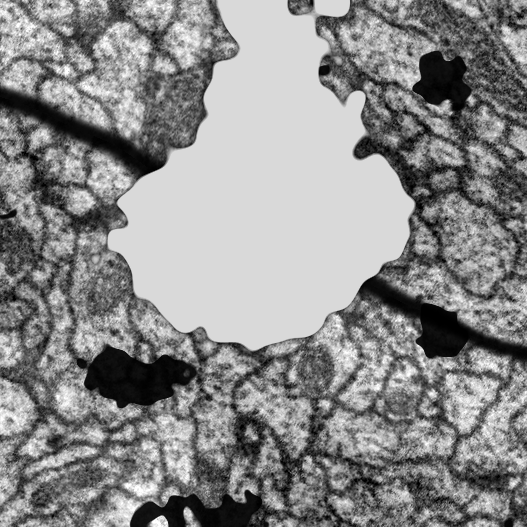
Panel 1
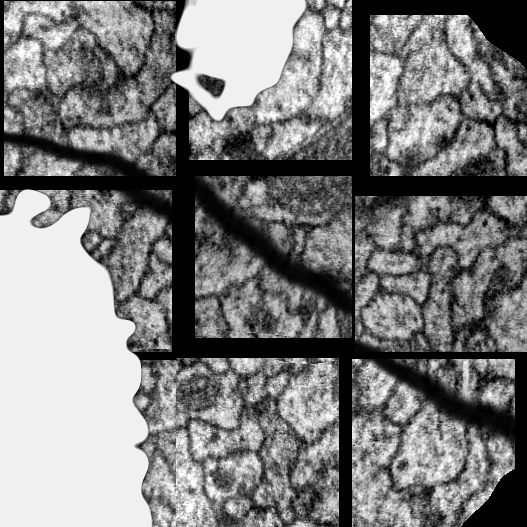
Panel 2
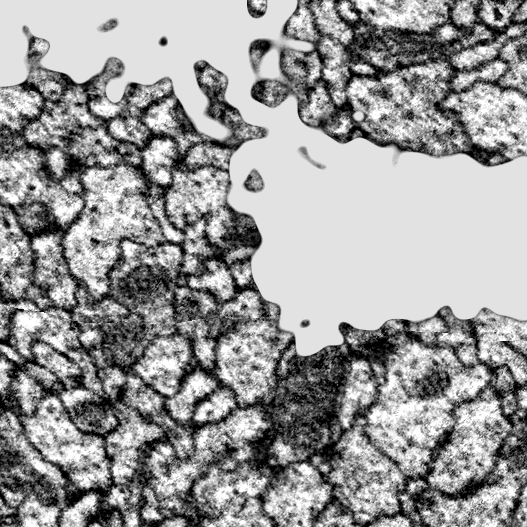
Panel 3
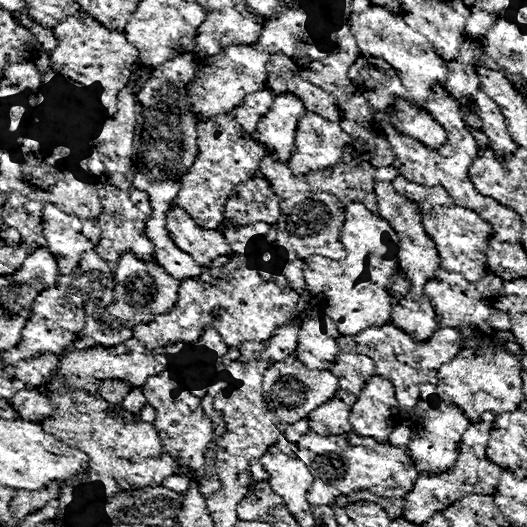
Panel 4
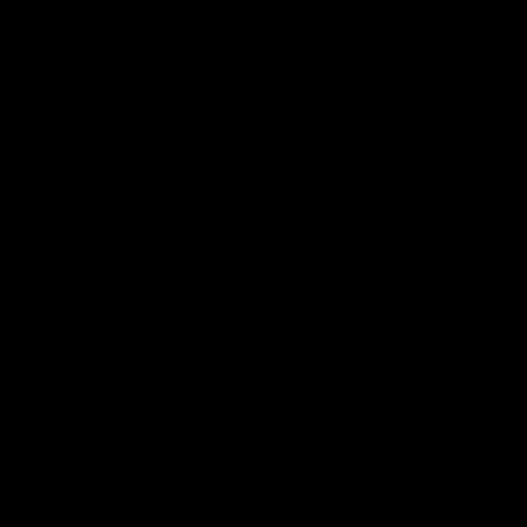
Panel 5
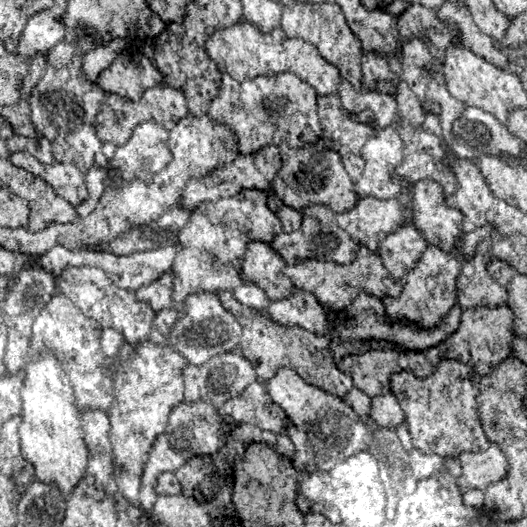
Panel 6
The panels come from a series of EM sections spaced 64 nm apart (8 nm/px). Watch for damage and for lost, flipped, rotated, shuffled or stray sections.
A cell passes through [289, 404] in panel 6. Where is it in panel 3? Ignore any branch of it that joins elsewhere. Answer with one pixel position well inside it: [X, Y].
[412, 412]

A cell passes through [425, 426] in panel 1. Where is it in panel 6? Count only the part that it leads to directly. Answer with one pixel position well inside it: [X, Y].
[64, 104]

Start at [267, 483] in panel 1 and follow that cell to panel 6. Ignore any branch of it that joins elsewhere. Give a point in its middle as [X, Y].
[5, 207]

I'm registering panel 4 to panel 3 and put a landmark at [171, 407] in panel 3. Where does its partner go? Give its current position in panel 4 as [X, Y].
[298, 98]

